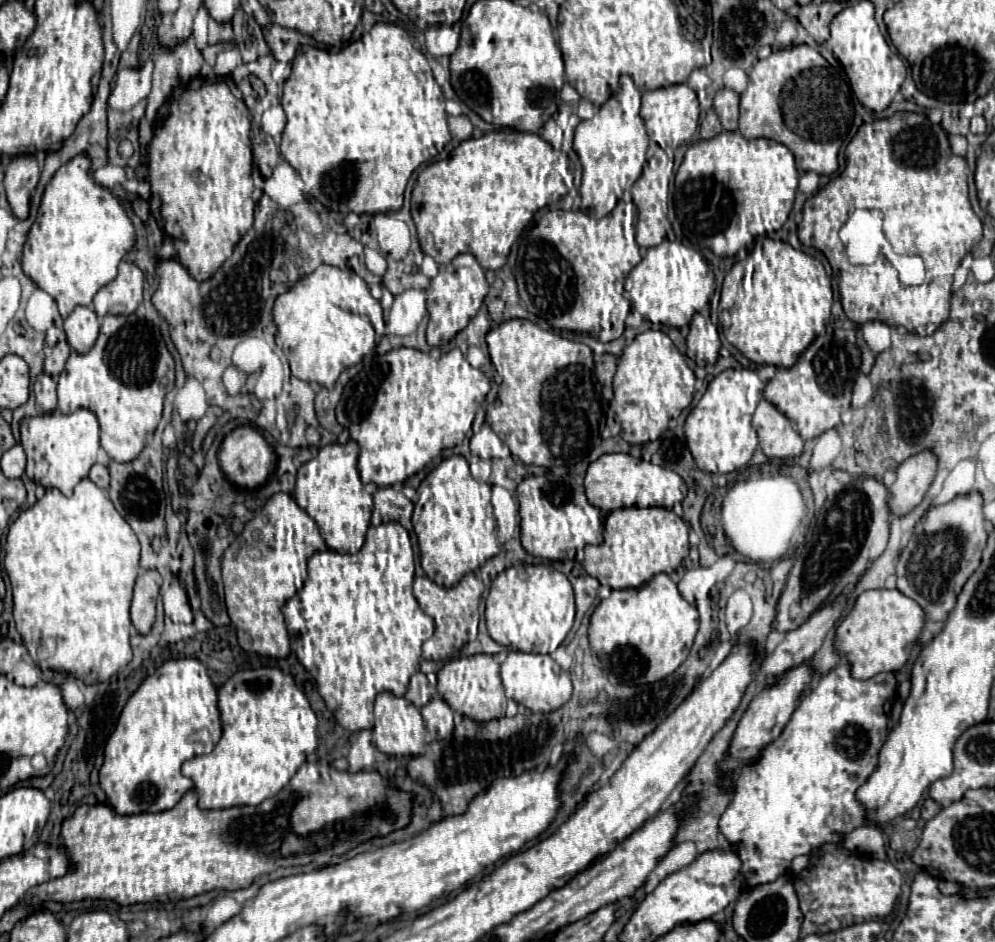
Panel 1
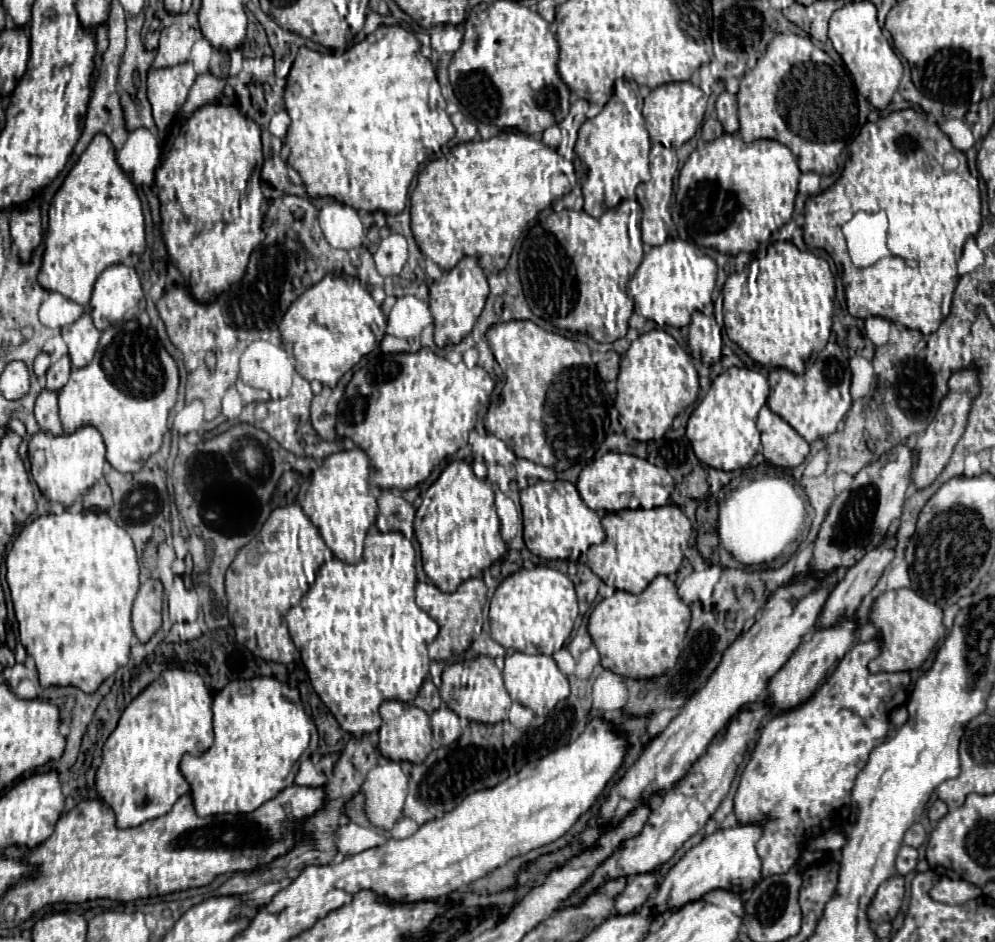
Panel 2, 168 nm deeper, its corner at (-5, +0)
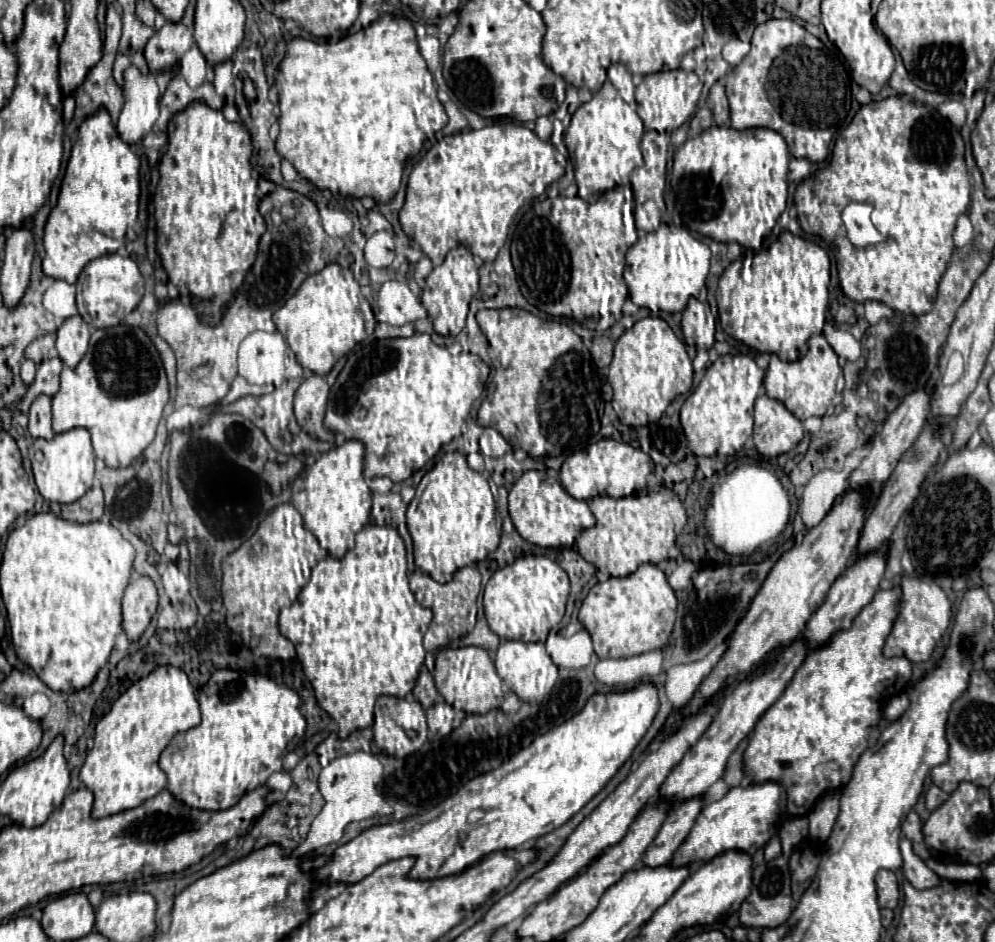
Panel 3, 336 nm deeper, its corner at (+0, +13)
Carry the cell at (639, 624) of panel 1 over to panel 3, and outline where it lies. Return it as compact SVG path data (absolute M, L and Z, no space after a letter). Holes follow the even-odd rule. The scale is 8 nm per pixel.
M645 563L627 577L611 577L605 583L591 587L579 609L579 621L589 631L595 653L601 659L623 659L661 649L671 635L675 609L677 599L667 583L665 573L651 563Z

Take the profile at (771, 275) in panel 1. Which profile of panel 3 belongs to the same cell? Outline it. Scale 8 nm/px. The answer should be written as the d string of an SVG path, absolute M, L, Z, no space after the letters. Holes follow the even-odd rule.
M785 231L769 249L758 252L747 249L723 271L719 277L719 289L715 293L719 323L725 333L757 349L759 353L775 353L783 361L797 361L807 353L809 337L823 331L828 312L829 284L830 259L825 249Z

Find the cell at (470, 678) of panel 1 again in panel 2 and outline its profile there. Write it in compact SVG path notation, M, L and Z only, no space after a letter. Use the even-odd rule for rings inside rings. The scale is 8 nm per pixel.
M476 656L464 662L454 662L446 666L442 672L440 696L448 704L448 708L454 710L458 716L474 722L484 722L484 724L504 722L508 718L508 710L512 704L510 694L504 688L502 672L496 668L494 658L490 656Z

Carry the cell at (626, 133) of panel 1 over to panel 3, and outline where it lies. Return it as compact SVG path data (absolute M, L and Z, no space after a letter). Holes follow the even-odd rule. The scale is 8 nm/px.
M615 63L607 69L605 85L589 103L583 103L575 111L567 131L567 139L575 139L575 181L583 201L593 203L605 191L617 185L629 185L629 173L643 165L639 143L644 132L643 121L637 114L635 85L631 75L625 65Z

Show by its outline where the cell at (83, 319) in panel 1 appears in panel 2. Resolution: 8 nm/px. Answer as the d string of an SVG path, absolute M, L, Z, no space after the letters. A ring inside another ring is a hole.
M88 312L82 314L70 326L62 328L62 338L68 344L68 354L74 368L82 368L94 358L100 334L102 332L94 326L92 316Z

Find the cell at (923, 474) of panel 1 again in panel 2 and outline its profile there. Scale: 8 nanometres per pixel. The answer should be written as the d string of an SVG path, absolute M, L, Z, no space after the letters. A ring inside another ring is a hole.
M962 370L952 374L950 378L950 394L942 400L934 422L926 428L926 432L916 440L916 458L914 458L914 468L910 474L910 482L916 486L916 490L922 490L926 486L930 486L938 474L944 470L944 466L948 464L956 442L960 440L960 436L964 434L964 426L966 426L966 418L970 412L970 404L974 400L974 396L978 394L978 378L974 370Z

